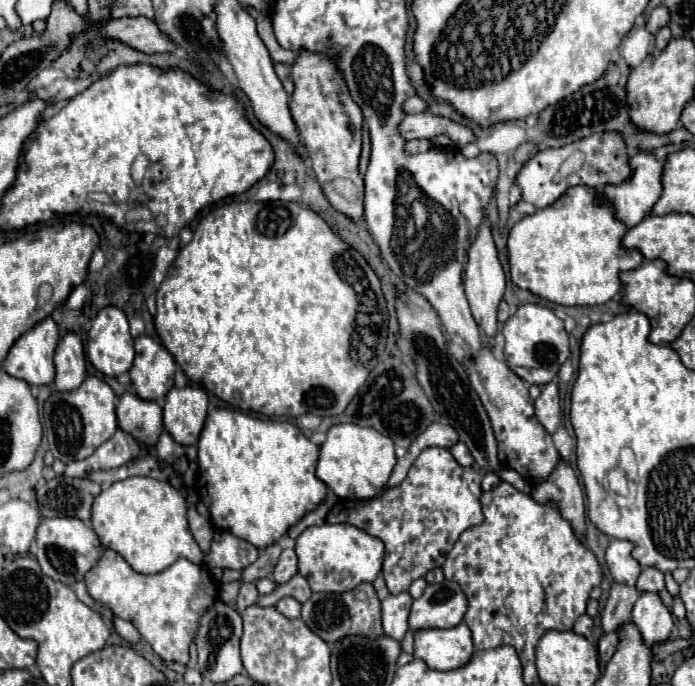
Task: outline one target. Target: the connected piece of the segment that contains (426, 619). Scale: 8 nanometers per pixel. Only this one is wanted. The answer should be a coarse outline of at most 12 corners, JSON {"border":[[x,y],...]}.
{"border":[[453,580],[413,600],[409,628],[453,628],[467,598]]}

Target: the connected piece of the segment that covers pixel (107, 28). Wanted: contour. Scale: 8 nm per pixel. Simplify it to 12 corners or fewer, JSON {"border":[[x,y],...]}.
{"border":[[145,16],[109,20],[101,34],[145,54],[175,52],[177,44]]}

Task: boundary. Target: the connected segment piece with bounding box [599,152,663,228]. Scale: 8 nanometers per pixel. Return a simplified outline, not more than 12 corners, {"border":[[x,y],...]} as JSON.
{"border":[[629,158],[633,176],[599,190],[631,228],[649,216],[663,192],[663,160]]}

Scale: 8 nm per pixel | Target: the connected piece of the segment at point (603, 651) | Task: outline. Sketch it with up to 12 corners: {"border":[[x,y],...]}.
{"border":[[617,632],[603,634],[599,640],[599,658],[603,664],[617,650]]}

